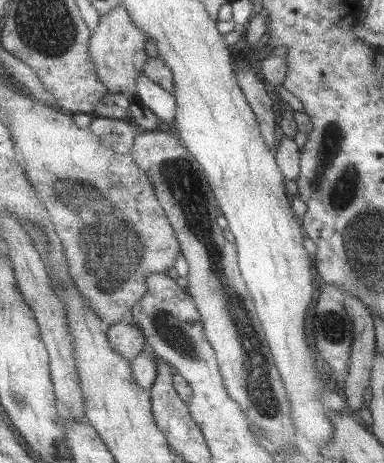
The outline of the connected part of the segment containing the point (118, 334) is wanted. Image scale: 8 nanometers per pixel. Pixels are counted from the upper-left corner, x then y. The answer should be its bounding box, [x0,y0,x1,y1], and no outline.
[106,318,146,361]

